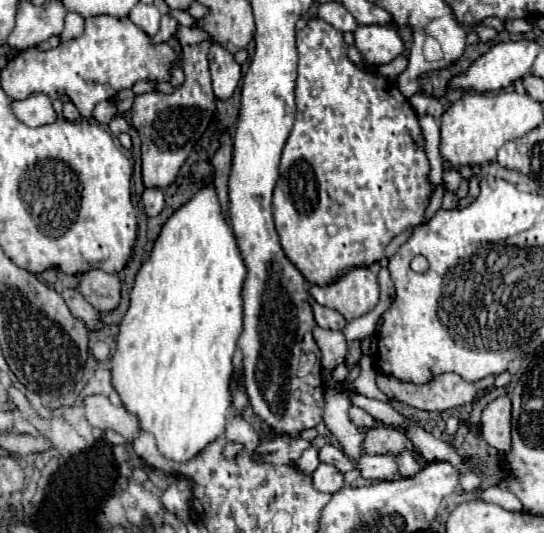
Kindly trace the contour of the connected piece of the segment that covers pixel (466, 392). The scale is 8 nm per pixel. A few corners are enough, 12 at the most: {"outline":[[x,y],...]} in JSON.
{"outline":[[379,373],[377,385],[393,401],[425,411],[473,403],[491,377],[469,383],[441,373],[427,383]]}

